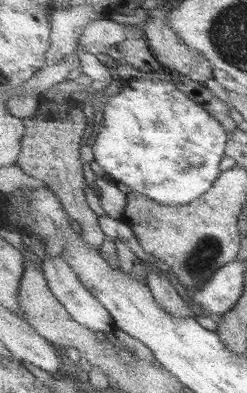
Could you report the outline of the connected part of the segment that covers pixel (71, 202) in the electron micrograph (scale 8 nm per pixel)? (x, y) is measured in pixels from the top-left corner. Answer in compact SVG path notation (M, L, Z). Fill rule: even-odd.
M77 99L65 102L65 105L53 102L45 103L41 111L71 111L71 121L61 122L61 118L52 120L25 121L25 133L21 138L22 150L19 154L17 164L27 173L27 175L43 181L49 186L61 199L67 213L73 220L81 224L81 235L96 248L101 249L103 242L107 239L105 233L99 227L99 215L89 207L87 203L87 179L83 175L83 163L81 163L81 143L87 127L87 117L81 110ZM73 102L75 109L73 109ZM75 113L75 115L73 115Z

